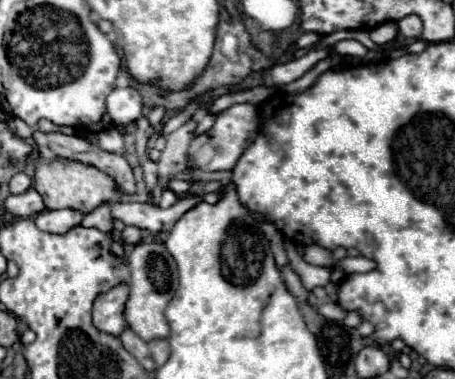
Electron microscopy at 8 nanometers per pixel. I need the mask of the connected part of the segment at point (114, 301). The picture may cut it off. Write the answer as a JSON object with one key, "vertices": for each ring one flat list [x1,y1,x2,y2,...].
{"vertices":[[116,284,108,292,96,296,92,306,92,324,106,334,120,336,126,330,124,304,128,300,128,284]]}

